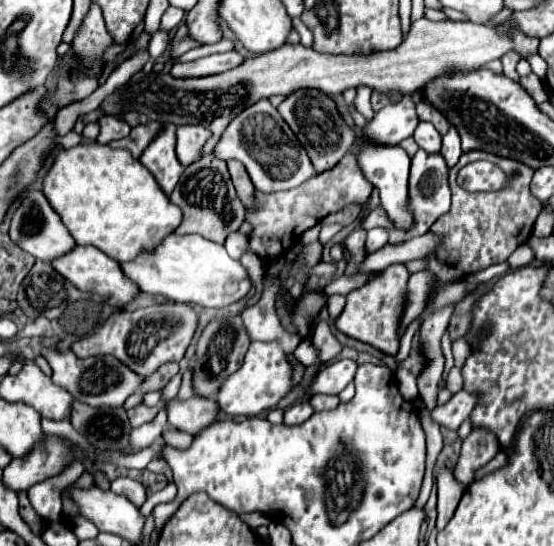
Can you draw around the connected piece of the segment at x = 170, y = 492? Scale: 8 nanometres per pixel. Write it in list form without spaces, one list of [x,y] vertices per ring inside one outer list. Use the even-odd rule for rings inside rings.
[[[167,483],[167,487],[165,487],[163,491],[153,493],[153,495],[145,501],[145,505],[141,507],[141,513],[143,513],[143,515],[149,515],[149,513],[151,513],[151,509],[153,509],[157,503],[173,501],[175,497],[177,497],[177,487],[175,487],[175,483]]]

